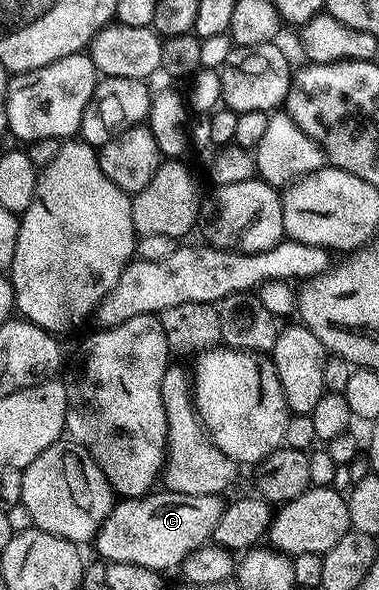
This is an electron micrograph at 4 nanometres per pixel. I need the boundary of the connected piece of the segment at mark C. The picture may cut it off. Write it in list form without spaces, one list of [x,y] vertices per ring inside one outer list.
[[[158,490],[140,495],[137,499],[123,498],[121,501],[115,502],[109,517],[102,523],[102,528],[98,530],[96,536],[98,551],[102,554],[99,556],[105,562],[131,563],[159,573],[166,573],[169,567],[177,568],[184,561],[184,557],[188,557],[188,553],[192,553],[192,549],[211,542],[214,530],[220,525],[220,519],[227,509],[223,496],[181,495],[175,491]]]

